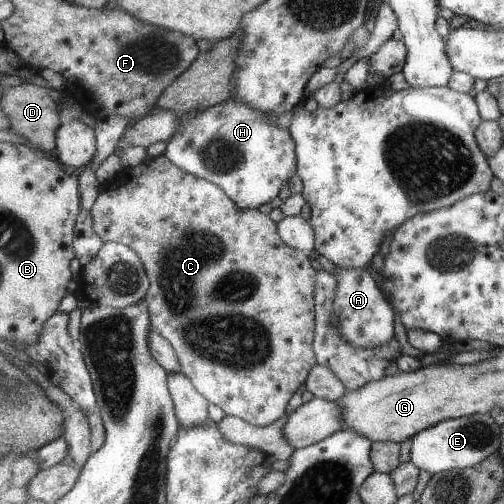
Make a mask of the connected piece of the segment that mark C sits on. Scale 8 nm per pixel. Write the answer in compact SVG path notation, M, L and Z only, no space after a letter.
M155 157L143 162L135 168L123 169L109 184L100 188L99 196L91 209L94 217L94 228L105 243L122 243L134 249L144 262L151 285L146 302L152 318L152 331L168 339L178 353L183 373L193 382L197 391L209 400L209 403L220 407L227 415L245 420L255 427L267 427L277 423L285 416L285 410L293 398L293 394L307 383L309 374L318 364L314 341L316 340L316 272L317 266L311 256L304 251L289 247L278 232L278 223L273 222L267 214L257 209L240 208L229 197L223 188L206 179L198 178L185 172L169 158Z

